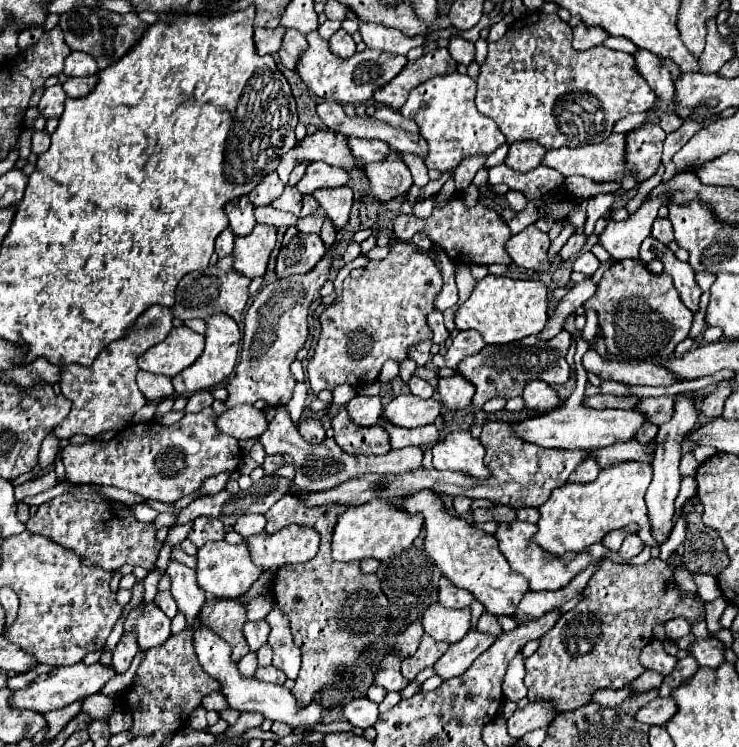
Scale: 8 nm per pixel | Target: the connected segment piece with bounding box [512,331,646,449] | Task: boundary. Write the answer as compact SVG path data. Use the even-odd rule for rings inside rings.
M579 331L572 336L576 340L576 353L574 355L576 388L574 393L566 399L566 405L560 405L558 409L554 409L550 413L540 413L536 417L528 417L524 421L512 423L516 437L520 437L522 441L540 445L544 449L600 449L600 447L608 447L616 441L634 439L634 433L638 431L638 427L646 423L646 417L642 417L642 413L632 411L632 409L628 409L628 411L626 409L590 409L590 407L582 405L587 383L586 370L582 366L582 357L590 345L583 340Z

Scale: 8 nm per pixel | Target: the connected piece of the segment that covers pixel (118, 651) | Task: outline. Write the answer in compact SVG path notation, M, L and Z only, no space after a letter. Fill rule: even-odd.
M122 637L118 647L114 649L114 661L112 667L116 669L116 673L126 673L134 655L138 653L138 645L136 645L136 637Z

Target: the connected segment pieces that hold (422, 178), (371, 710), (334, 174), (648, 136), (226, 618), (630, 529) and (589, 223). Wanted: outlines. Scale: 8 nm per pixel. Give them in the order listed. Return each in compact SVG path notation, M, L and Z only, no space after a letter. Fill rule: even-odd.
M400 153L400 157L402 157L402 161L406 163L406 167L410 169L412 179L414 179L414 185L416 185L416 187L424 187L424 185L430 181L430 179L428 179L428 169L426 169L424 161L422 161L420 157L412 155L412 153Z
M362 697L362 699L352 699L344 705L344 717L354 725L354 727L360 727L360 729L368 729L376 723L376 717L378 717L378 705L372 703L370 699Z
M318 161L318 163L308 165L306 175L300 179L300 183L296 187L300 189L302 195L308 195L322 187L342 187L348 183L348 179L350 179L350 175L346 171Z
M644 123L642 127L626 135L626 157L624 167L636 175L638 183L656 175L662 157L662 143L666 133L658 123Z
M210 599L204 605L204 613L200 617L204 625L212 627L214 633L218 633L230 647L232 647L232 659L242 659L250 647L244 639L242 627L246 623L246 609L240 599Z
M628 525L628 527L624 527L624 529L612 531L612 533L608 533L608 535L602 539L602 545L608 547L610 551L618 551L620 545L622 545L622 541L624 541L628 535L636 533L636 531L638 531L638 525Z
M613 193L598 194L588 199L587 219L584 225L584 234L591 235L596 221L609 213L615 200Z

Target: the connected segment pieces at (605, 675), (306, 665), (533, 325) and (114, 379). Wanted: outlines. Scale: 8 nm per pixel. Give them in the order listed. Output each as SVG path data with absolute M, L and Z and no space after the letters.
M610 559L604 561L604 565L600 565L600 569L596 571L596 575L592 577L592 581L588 583L588 587L584 589L582 601L580 601L572 611L564 613L564 617L560 617L558 625L554 625L552 631L548 631L548 633L540 639L540 647L536 649L536 653L534 653L532 657L526 657L526 661L524 661L524 667L526 667L524 683L526 683L526 687L528 687L528 701L540 701L540 699L542 699L542 701L552 701L552 703L554 703L554 711L556 711L556 713L564 713L564 711L574 711L574 709L578 709L578 707L590 703L592 695L594 695L596 691L600 691L600 689L622 689L624 685L628 685L628 681L634 681L634 679L638 679L638 677L644 673L644 667L640 665L638 655L640 655L640 651L644 649L644 645L646 645L648 641L652 641L652 637L654 637L654 635L652 635L652 629L654 629L658 623L666 623L670 617L686 617L686 619L690 621L690 625L694 625L698 619L704 617L704 605L702 605L702 603L704 603L704 601L702 601L700 597L682 597L678 585L676 585L676 581L674 581L674 571L672 571L670 567L666 567L666 563L660 561L660 559L650 559L650 561L644 563L644 565L616 565L616 563L612 563Z
M286 495L266 513L268 533L274 533L290 523L300 523L314 527L322 535L320 551L314 559L310 559L310 563L284 565L272 581L272 597L290 617L294 643L302 651L302 669L292 689L292 695L296 697L296 703L300 707L306 707L318 689L338 679L340 665L354 665L364 647L380 641L384 629L388 627L386 611L390 601L380 591L378 577L362 573L358 561L336 563L330 557L332 531L338 521L338 513L342 511L344 507L340 505L322 505L316 509L306 509L306 505L300 505L300 501L296 501L296 497Z
M486 275L476 283L470 299L456 313L460 331L476 329L488 345L508 345L540 333L548 321L548 287L540 281L516 281L510 277Z
M154 305L152 309L142 313L140 321L136 321L136 331L128 331L128 337L122 337L120 341L110 343L96 357L92 367L64 365L60 387L62 387L62 395L72 401L72 409L68 417L52 429L52 435L56 435L58 439L70 439L72 435L78 435L78 433L86 437L94 437L110 429L120 431L126 425L126 419L146 405L146 399L136 385L136 373L138 373L136 359L152 345L166 339L166 335L174 327L172 321L174 321L172 309Z

